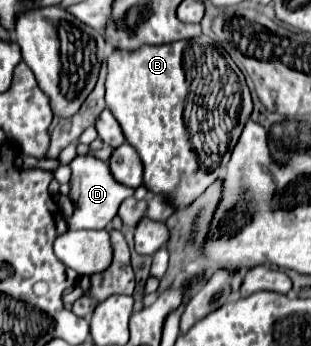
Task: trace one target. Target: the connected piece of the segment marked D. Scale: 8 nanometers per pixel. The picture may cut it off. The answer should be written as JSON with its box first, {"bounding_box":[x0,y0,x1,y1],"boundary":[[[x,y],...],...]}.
{"bounding_box":[69,155,135,229],"boundary":[[[77,155],[71,163],[71,181],[69,197],[75,205],[75,213],[69,219],[69,229],[107,229],[111,219],[117,215],[117,209],[123,199],[131,197],[135,189],[121,185],[109,171],[109,165],[93,155]]]}

